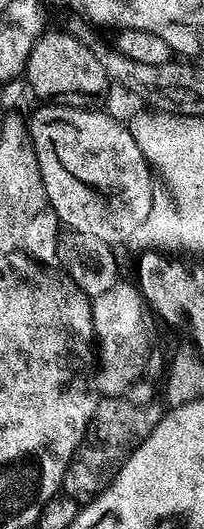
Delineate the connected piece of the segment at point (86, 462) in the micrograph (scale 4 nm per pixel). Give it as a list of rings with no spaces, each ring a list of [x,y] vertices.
[[[126,398],[98,399],[81,447],[73,455],[65,471],[61,483],[64,495],[78,502],[94,500],[117,477],[117,471],[125,465],[127,458],[131,458],[131,454],[143,443],[147,434],[155,430],[162,415],[162,405],[157,402],[135,406]]]

